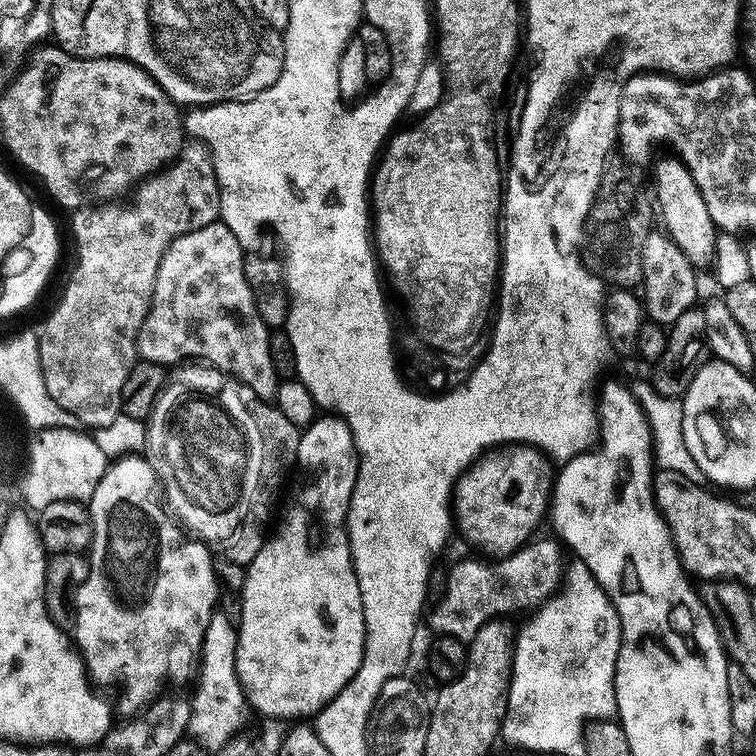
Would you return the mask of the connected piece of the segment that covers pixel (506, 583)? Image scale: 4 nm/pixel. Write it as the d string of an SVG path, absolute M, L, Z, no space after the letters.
M533 539L511 556L458 561L449 570L444 597L432 612L432 628L436 634L467 642L491 620L507 617L507 612L527 613L555 596L564 583L566 552L559 539L551 539Z

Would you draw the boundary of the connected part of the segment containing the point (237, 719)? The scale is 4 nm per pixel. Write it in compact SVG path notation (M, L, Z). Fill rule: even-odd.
M217 614L210 618L210 626L206 626L206 638L202 642L200 651L200 670L195 681L196 693L190 696L192 713L188 723L187 735L196 743L209 750L217 750L233 736L241 731L244 724L244 708L246 701L244 691L236 677L236 634L238 628L230 622L230 618L223 614Z

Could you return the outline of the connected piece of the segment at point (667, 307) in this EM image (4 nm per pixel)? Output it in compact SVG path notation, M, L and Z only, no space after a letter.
M663 230L649 231L646 246L642 246L642 258L644 259L642 303L647 319L654 324L671 326L675 320L682 318L682 314L686 314L686 310L690 310L697 303L697 269L692 267L690 258L686 258L686 254L678 250L678 246Z

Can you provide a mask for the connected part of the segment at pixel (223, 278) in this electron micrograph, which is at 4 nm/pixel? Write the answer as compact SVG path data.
M227 222L202 226L174 238L158 266L152 305L138 334L136 350L140 360L148 360L151 364L176 366L191 358L219 368L250 386L254 394L272 402L276 399L281 377L276 376L276 364L272 361L272 340L268 337L271 336L270 329L262 322L262 314L258 314L254 294L244 277L246 249L240 245L240 240L241 237L232 231Z

